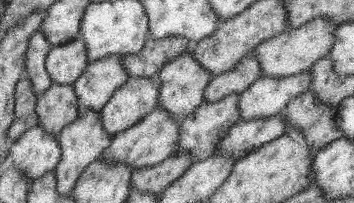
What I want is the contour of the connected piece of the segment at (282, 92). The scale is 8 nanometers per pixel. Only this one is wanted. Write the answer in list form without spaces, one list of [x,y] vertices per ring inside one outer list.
[[[310,70],[290,77],[261,76],[239,94],[240,120],[270,117],[283,112],[291,100],[310,89],[312,81]]]

